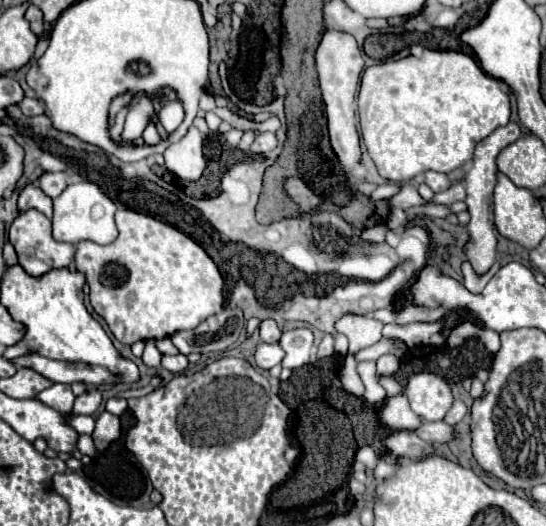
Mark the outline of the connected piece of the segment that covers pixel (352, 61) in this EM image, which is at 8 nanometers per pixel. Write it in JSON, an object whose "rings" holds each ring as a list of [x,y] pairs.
{"rings":[[[327,27],[317,47],[317,73],[319,73],[321,93],[325,101],[331,147],[335,149],[335,155],[339,157],[343,169],[353,169],[355,165],[361,163],[361,143],[355,125],[355,89],[361,71],[363,71],[363,57],[359,53],[353,35]]]}

